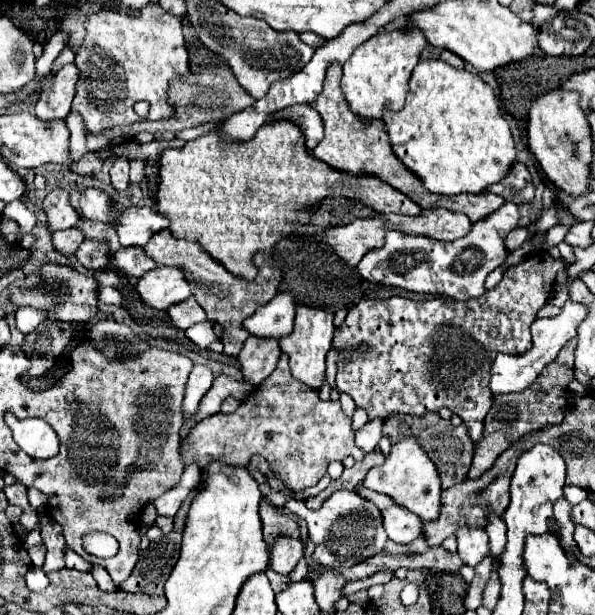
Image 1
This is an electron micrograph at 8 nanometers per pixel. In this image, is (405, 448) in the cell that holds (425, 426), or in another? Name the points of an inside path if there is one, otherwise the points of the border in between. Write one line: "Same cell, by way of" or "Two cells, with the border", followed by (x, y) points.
Two cells, with the border (392, 445), (396, 444), (401, 438), (414, 437), (419, 446), (421, 446), (422, 451), (425, 451), (426, 455), (429, 456), (438, 472)

